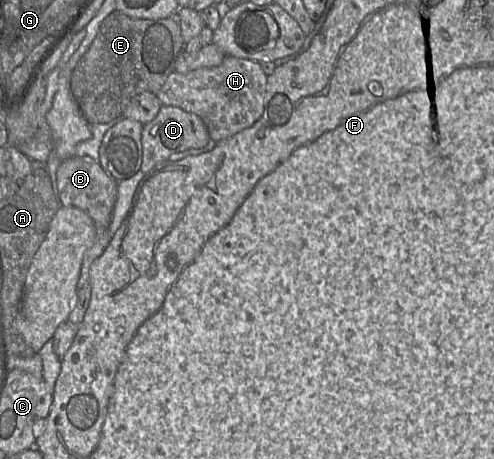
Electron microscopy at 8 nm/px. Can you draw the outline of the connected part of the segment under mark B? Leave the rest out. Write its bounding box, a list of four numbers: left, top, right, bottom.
[57,156,118,327]

